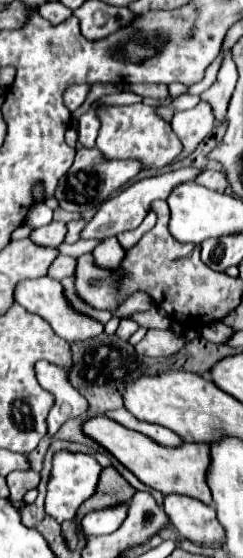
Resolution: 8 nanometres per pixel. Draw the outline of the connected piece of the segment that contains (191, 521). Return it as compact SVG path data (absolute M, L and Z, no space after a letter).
M167 494L163 498L163 508L169 514L173 526L181 536L193 542L223 542L225 532L217 520L215 508L207 506L195 498Z

